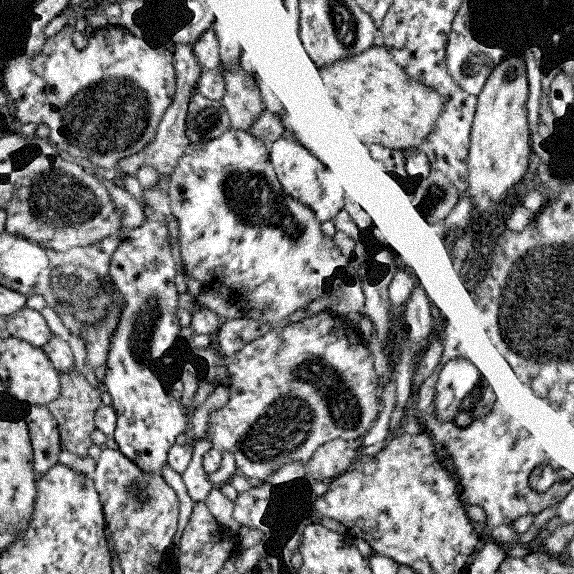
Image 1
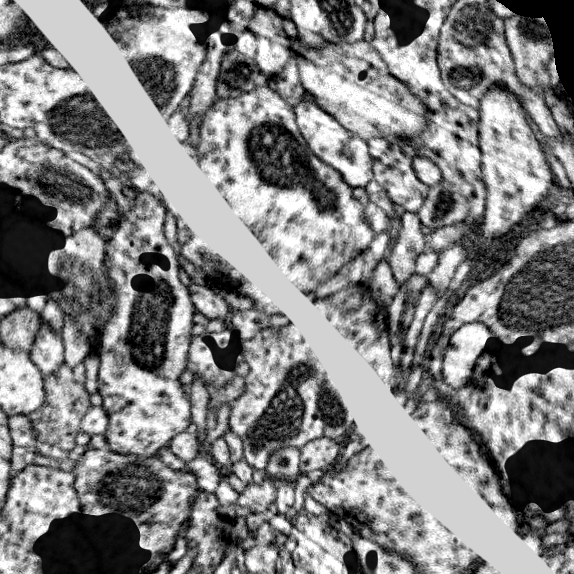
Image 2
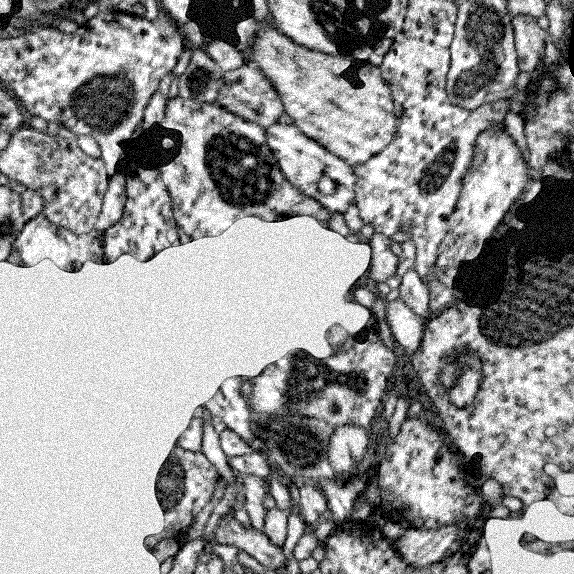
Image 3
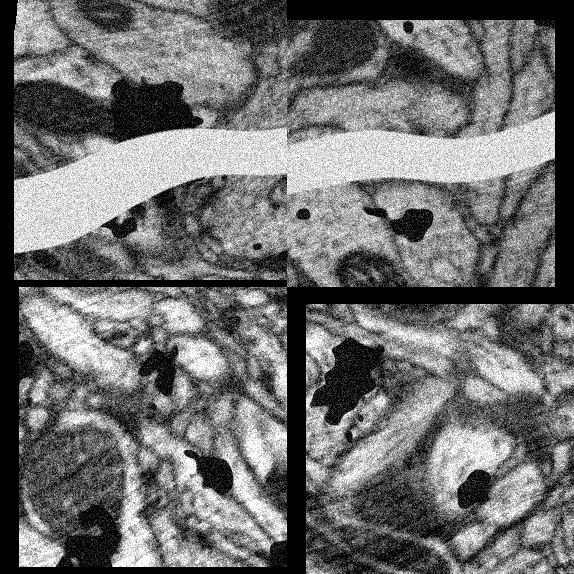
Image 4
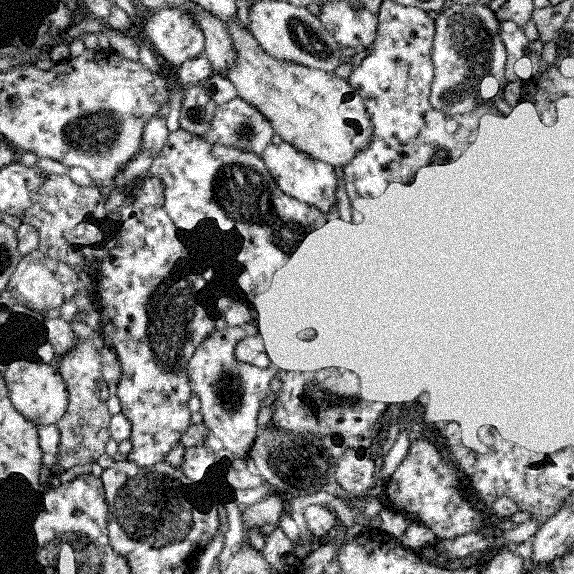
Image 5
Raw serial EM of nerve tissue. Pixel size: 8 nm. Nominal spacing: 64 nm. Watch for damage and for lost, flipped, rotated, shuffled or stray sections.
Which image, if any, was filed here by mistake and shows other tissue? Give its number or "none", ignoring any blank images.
4

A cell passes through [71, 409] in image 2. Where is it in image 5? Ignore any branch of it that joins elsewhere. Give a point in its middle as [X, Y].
[86, 433]

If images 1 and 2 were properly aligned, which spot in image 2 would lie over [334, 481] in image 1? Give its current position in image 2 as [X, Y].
[323, 471]

